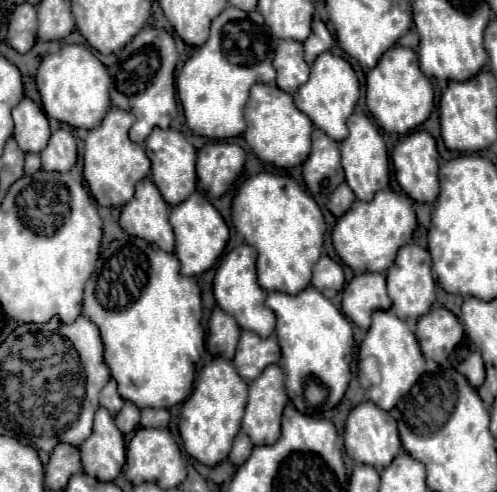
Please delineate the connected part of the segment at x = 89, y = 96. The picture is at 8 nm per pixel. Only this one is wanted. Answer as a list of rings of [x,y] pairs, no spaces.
[[[62,45],[58,53],[46,55],[36,73],[36,85],[46,115],[76,129],[96,127],[110,107],[110,73],[84,45]]]

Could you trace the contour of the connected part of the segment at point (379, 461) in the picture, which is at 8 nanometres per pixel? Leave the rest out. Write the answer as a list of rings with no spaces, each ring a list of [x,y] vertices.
[[[372,401],[360,403],[358,407],[354,407],[350,411],[350,415],[346,419],[344,447],[346,447],[346,453],[356,463],[364,463],[364,465],[372,465],[376,469],[384,469],[400,453],[400,437],[398,437],[396,421],[390,417],[388,411],[378,409]]]

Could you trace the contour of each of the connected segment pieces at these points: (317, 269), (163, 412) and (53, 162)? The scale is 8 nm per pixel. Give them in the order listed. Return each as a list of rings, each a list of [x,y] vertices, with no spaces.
[[[328,255],[320,257],[318,263],[314,265],[312,285],[322,295],[326,295],[328,299],[334,299],[344,289],[344,273],[342,273],[342,267],[334,259],[330,259]]]
[[[142,409],[142,427],[168,427],[170,413],[168,409]]]
[[[58,129],[52,133],[48,147],[40,153],[44,171],[70,171],[76,163],[76,141],[74,135]]]

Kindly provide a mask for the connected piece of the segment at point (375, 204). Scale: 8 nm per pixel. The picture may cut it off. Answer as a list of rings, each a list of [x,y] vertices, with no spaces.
[[[378,191],[372,201],[354,201],[352,207],[338,217],[334,231],[332,231],[332,245],[338,253],[338,257],[354,271],[376,271],[384,273],[390,267],[390,261],[394,261],[394,253],[398,247],[406,245],[412,237],[412,231],[416,229],[416,215],[414,209],[404,197],[396,197],[392,191]]]

